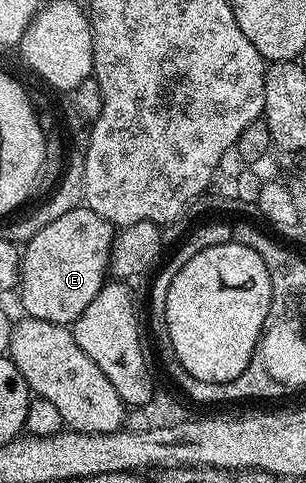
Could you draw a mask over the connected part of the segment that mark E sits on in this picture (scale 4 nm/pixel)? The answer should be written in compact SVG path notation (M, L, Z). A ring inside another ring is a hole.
M87 207L66 211L54 223L46 223L22 249L18 294L23 312L59 325L75 323L106 283L113 238L110 222Z

